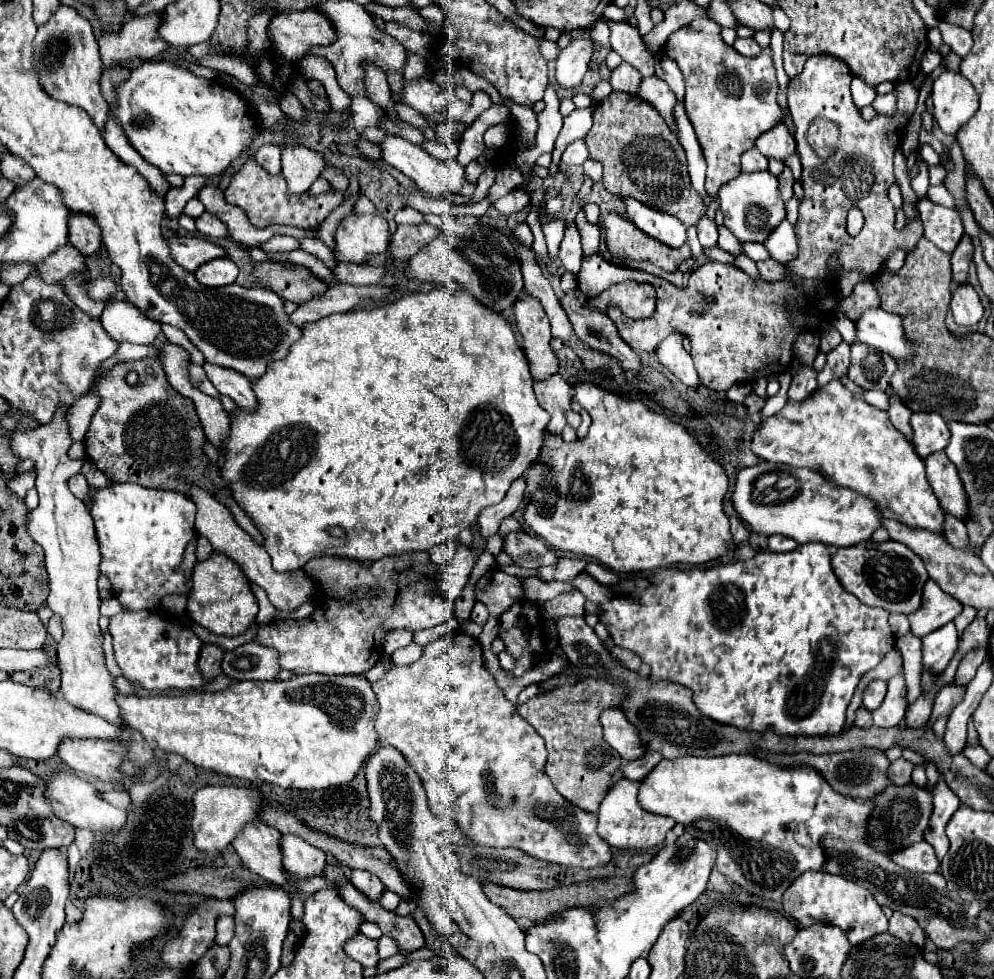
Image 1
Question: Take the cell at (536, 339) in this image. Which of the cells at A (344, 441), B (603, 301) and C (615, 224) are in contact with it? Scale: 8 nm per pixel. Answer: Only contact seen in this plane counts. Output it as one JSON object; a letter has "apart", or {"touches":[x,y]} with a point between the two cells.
{"A":{"touches":[527,361]},"B":"apart","C":"apart"}

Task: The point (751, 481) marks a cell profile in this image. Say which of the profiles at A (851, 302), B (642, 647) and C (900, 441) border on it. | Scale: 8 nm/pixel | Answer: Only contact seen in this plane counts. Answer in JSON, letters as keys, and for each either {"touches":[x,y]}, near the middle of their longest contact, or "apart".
{"A":"apart","B":{"touches":[818,541]},"C":{"touches":[830,480]}}

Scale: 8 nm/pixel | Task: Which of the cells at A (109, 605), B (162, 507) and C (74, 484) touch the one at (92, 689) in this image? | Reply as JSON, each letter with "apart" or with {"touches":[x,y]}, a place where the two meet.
{"A":{"touches":[99,608]},"B":{"touches":[96,540]},"C":{"touches":[70,489]}}

